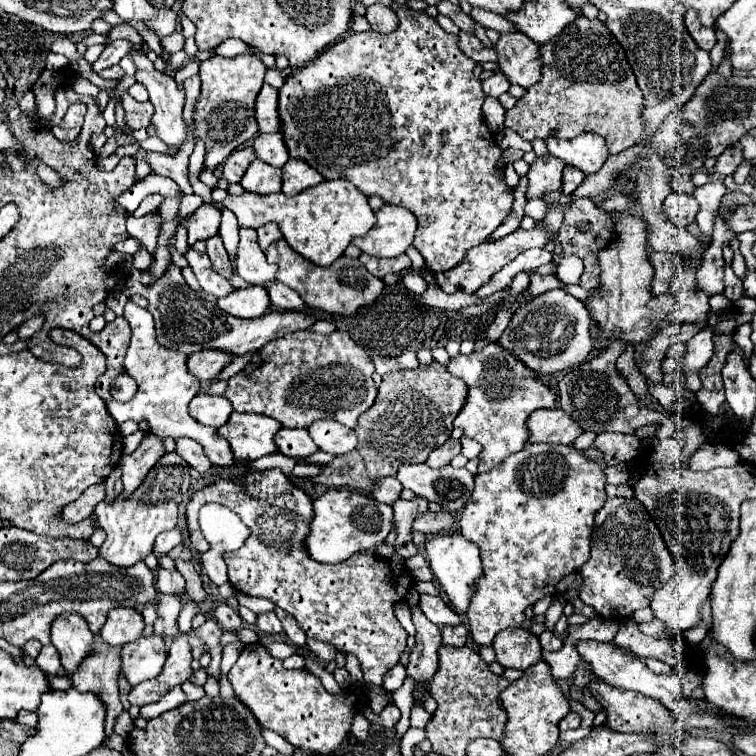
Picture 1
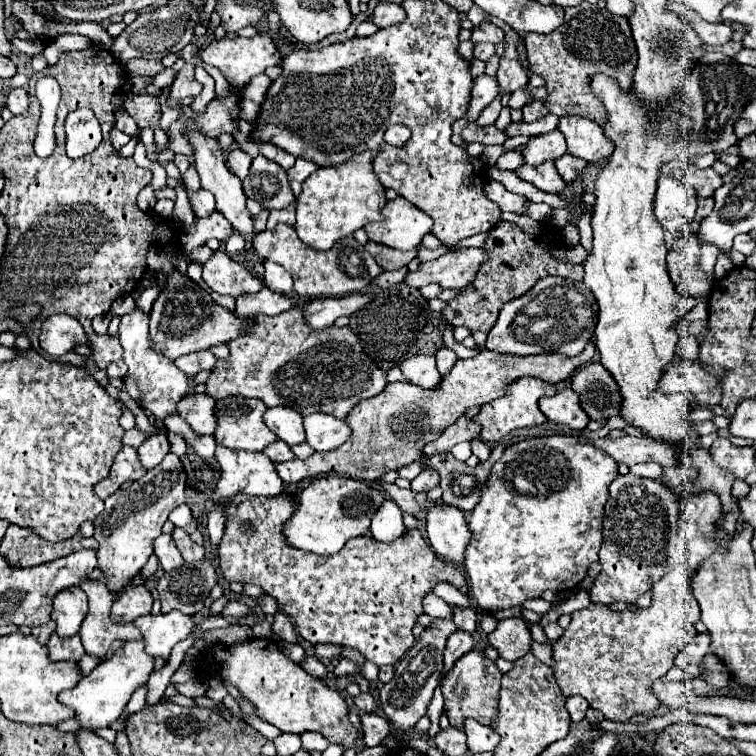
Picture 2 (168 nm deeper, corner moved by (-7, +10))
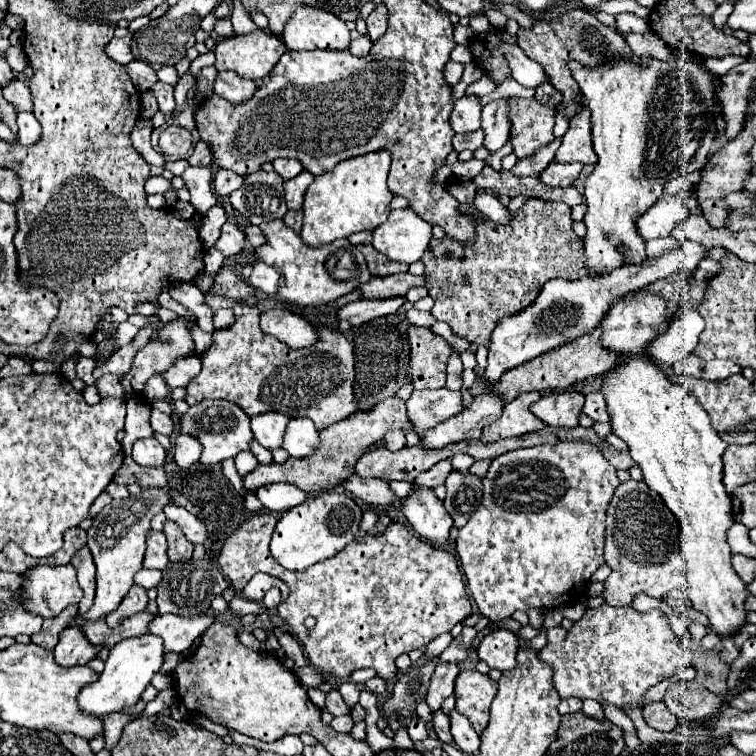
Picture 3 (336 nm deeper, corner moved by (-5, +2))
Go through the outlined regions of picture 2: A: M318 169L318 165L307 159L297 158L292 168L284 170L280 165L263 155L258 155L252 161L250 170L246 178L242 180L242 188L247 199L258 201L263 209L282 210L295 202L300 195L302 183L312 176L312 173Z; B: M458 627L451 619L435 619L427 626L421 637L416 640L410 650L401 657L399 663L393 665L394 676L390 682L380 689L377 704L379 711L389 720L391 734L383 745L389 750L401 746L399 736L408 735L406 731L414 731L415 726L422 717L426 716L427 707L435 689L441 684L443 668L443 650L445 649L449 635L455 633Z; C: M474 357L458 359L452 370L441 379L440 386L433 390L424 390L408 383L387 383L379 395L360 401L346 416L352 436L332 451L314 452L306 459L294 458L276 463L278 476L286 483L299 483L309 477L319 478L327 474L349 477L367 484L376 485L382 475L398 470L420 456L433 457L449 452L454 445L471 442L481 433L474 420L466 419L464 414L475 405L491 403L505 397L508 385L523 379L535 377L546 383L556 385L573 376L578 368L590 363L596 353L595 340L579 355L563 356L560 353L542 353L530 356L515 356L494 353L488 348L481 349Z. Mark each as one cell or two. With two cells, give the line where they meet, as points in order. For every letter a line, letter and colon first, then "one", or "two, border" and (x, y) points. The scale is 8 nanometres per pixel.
A: two, border (287, 170), (287, 183), (295, 199)
B: one
C: two, border (463, 416), (447, 425), (435, 439), (428, 442), (422, 448), (423, 455)

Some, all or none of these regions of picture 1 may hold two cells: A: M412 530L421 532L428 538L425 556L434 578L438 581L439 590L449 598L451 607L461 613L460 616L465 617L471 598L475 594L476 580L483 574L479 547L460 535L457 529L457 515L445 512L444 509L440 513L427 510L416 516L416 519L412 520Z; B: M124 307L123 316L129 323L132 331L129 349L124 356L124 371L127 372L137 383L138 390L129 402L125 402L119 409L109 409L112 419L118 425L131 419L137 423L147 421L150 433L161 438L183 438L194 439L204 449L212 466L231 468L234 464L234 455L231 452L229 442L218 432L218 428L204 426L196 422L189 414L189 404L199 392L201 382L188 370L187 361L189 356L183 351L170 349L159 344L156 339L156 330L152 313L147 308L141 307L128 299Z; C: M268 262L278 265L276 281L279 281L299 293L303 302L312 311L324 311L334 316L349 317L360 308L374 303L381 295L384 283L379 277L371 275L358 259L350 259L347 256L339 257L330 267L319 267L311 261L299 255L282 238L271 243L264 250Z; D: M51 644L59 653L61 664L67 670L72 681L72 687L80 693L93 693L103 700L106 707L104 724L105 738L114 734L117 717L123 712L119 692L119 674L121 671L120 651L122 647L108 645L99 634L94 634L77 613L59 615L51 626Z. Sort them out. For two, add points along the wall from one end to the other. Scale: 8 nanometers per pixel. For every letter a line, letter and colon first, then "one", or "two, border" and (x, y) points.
A: two, border (458, 530), (431, 535), (428, 538)
B: one
C: one
D: two, border (96, 634), (93, 650), (69, 675)

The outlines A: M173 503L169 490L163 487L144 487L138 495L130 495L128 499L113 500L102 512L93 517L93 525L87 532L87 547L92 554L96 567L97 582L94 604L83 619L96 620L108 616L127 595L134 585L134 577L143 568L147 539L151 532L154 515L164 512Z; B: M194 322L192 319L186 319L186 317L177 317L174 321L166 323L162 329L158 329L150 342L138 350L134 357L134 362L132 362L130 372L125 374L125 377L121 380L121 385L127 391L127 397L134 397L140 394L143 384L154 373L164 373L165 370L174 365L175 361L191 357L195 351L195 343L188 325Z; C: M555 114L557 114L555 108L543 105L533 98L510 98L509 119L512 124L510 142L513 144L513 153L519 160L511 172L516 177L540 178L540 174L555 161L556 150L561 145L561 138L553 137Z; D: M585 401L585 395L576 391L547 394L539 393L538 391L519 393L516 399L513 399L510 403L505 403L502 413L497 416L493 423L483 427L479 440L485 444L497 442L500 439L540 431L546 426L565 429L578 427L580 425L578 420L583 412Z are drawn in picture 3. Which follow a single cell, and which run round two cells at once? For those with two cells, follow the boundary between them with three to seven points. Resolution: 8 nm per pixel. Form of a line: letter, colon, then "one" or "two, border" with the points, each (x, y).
A: one
B: one
C: two, border (555, 138), (532, 156), (519, 160)
D: two, border (543, 395), (530, 406), (530, 410), (546, 425)

